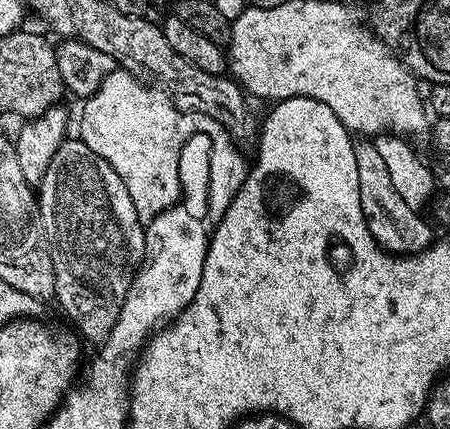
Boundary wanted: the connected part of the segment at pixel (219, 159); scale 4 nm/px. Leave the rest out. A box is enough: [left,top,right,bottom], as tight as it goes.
[78,70,250,222]

